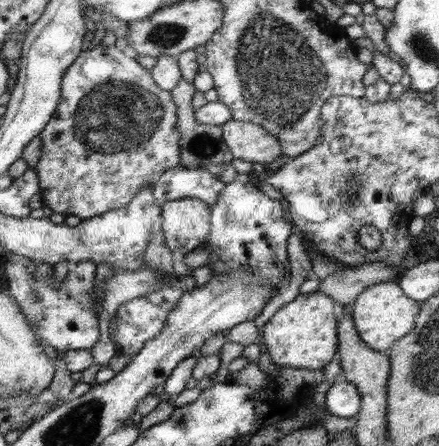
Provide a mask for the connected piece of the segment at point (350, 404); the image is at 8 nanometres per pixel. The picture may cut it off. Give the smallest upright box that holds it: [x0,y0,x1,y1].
[325,378,361,418]

